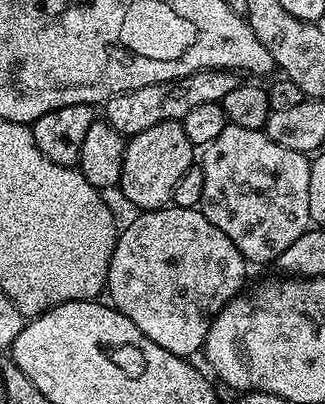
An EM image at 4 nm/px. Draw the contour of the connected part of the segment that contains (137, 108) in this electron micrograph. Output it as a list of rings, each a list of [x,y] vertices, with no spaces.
[[[205,71],[189,77],[179,77],[177,81],[158,81],[154,85],[115,93],[109,101],[103,102],[102,117],[110,127],[114,127],[114,131],[118,131],[127,139],[158,123],[166,123],[169,120],[181,122],[199,104],[223,102],[225,95],[234,91],[236,84],[238,77],[232,71]]]

